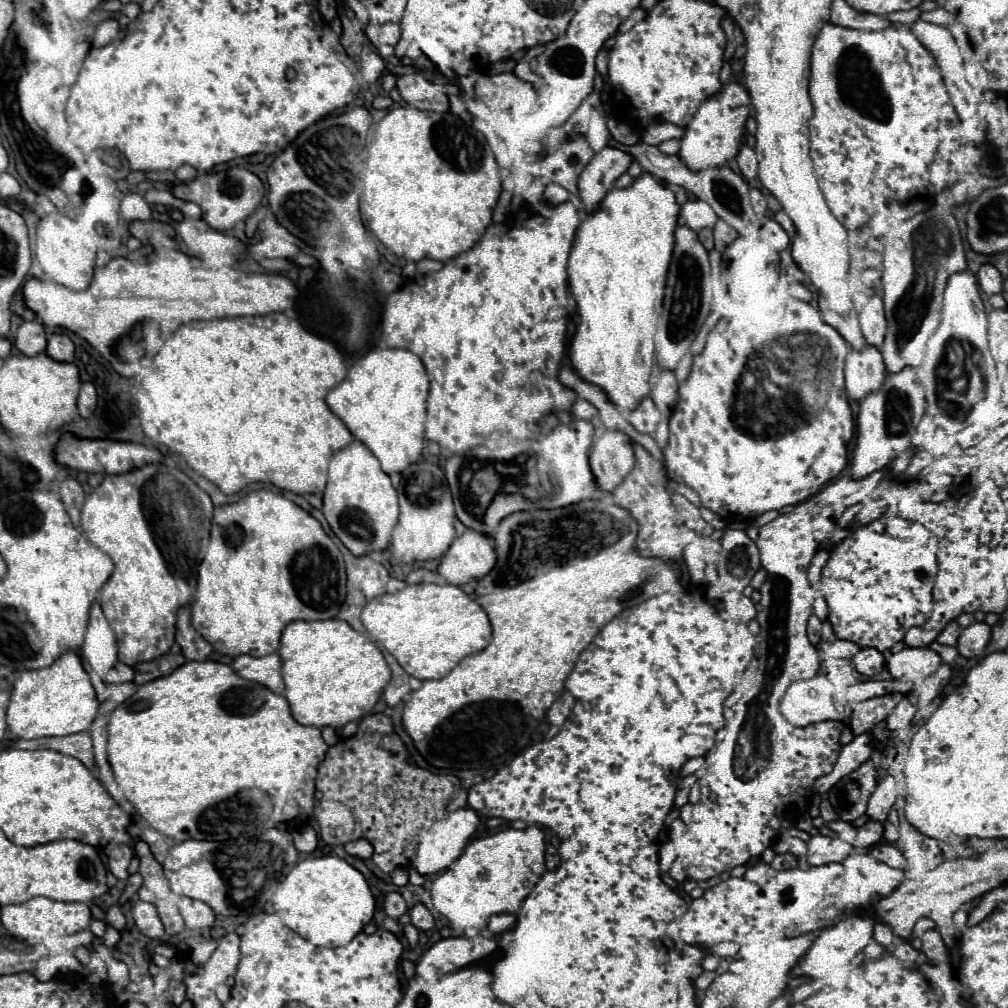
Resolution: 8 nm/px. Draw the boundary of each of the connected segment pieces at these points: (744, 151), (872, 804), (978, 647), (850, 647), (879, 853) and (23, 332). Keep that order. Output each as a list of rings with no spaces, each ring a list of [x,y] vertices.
[[[743,145],[739,155],[737,155],[737,165],[741,169],[741,175],[745,179],[755,179],[757,177],[757,159],[755,159],[755,153],[749,145]]]
[[[887,775],[881,779],[881,783],[877,785],[875,793],[869,799],[867,817],[875,819],[875,821],[885,821],[895,799],[897,799],[897,785],[895,785],[895,779],[891,775]]]
[[[973,623],[967,629],[961,631],[961,637],[957,641],[957,651],[961,657],[965,659],[973,659],[979,657],[991,637],[991,627],[987,623]]]
[[[823,623],[823,633],[821,633],[821,641],[819,641],[819,649],[827,655],[827,657],[835,657],[835,659],[851,659],[861,647],[851,643],[851,641],[841,641],[835,637],[833,629],[829,623]]]
[[[879,843],[871,849],[870,854],[890,867],[901,867],[901,869],[905,867],[905,857],[903,857],[903,853],[891,844]]]
[[[27,321],[21,323],[15,335],[15,347],[19,353],[23,353],[25,357],[35,357],[39,353],[45,351],[47,339],[45,339],[45,331],[43,325],[39,321]]]

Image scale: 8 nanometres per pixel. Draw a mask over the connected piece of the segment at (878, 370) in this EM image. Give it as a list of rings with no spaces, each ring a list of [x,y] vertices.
[[[865,347],[861,351],[849,351],[845,357],[845,389],[849,399],[861,401],[865,395],[881,389],[885,381],[883,357],[875,347]]]

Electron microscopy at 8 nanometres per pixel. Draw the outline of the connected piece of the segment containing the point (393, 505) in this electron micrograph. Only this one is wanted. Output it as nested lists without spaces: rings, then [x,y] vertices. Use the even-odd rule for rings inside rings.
[[[351,441],[347,447],[331,455],[321,511],[331,531],[353,555],[369,555],[389,547],[391,531],[399,519],[397,491],[381,471],[379,461],[359,441]]]

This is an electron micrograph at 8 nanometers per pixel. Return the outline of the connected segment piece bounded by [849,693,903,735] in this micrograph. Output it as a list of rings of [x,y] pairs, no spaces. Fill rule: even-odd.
[[[891,693],[891,695],[873,697],[873,699],[867,699],[867,701],[857,703],[853,707],[853,715],[851,715],[851,721],[849,721],[849,727],[851,727],[853,735],[867,733],[877,723],[885,721],[885,717],[895,709],[895,705],[901,699],[903,699],[901,693]]]

